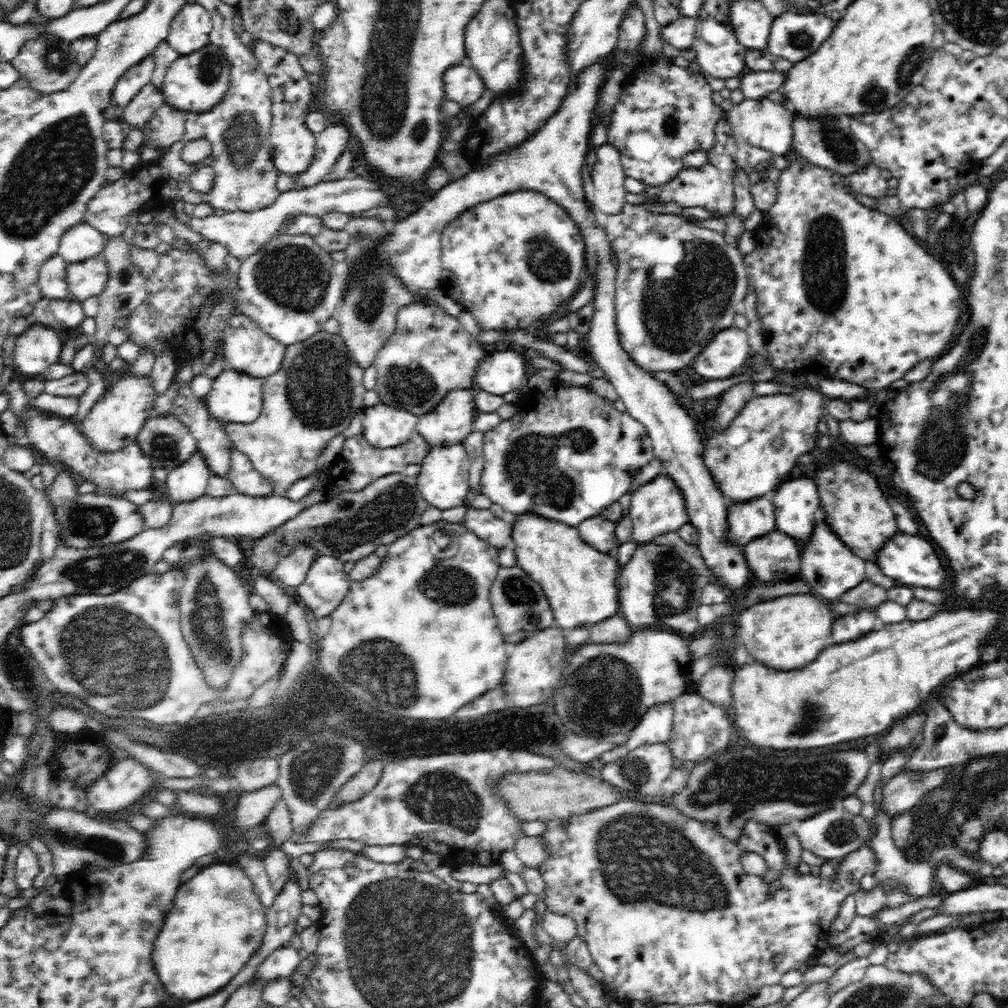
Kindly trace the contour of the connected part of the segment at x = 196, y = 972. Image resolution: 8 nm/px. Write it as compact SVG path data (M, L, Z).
M218 861L216 866L204 868L200 874L181 884L174 896L174 906L166 914L158 938L152 942L151 957L155 974L166 992L174 996L171 1001L186 1000L190 1003L220 992L244 970L252 955L262 946L267 929L267 907L260 902L253 882L240 866Z

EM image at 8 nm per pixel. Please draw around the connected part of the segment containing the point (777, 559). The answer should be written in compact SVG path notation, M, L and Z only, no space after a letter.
M774 530L744 547L753 577L761 583L790 582L801 576L801 545L790 535Z

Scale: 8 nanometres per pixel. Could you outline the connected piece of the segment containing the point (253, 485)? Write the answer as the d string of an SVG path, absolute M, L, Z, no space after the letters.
M236 449L231 454L231 469L228 476L239 494L262 497L273 492L268 481L264 481L264 477L260 477L260 473L256 472L248 457Z

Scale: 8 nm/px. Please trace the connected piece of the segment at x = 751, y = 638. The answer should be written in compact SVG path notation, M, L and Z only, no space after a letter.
M811 593L783 595L776 600L756 602L741 609L737 621L740 623L739 643L746 646L749 658L778 671L791 671L810 664L818 654L834 644L830 640L835 620L830 605L822 603Z

